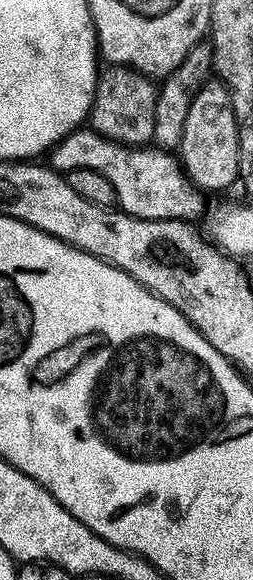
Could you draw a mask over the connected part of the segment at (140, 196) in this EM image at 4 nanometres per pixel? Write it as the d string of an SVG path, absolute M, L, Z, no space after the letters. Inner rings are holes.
M78 128L53 145L47 155L47 162L52 169L66 176L79 168L107 176L107 180L111 180L111 188L115 188L116 205L133 218L152 222L168 218L200 219L207 210L207 205L201 199L204 198L202 191L192 186L172 153L169 155L165 150L153 149L122 146L96 134L92 128Z

